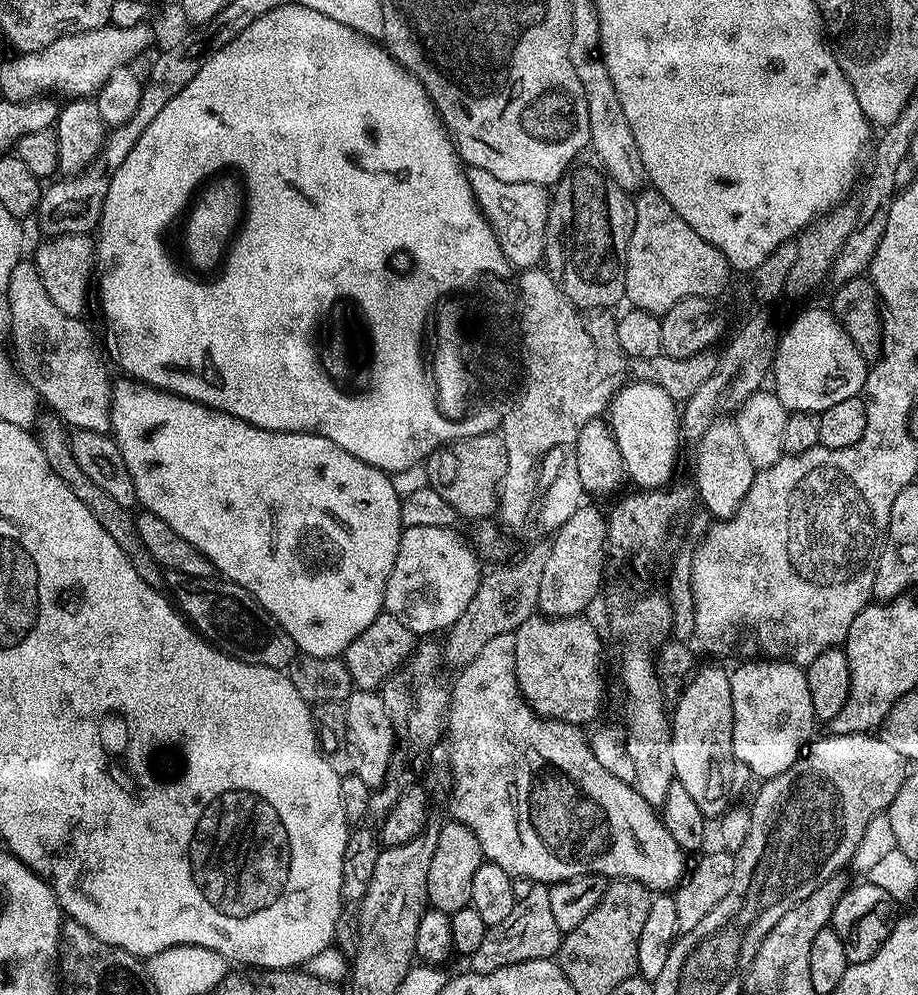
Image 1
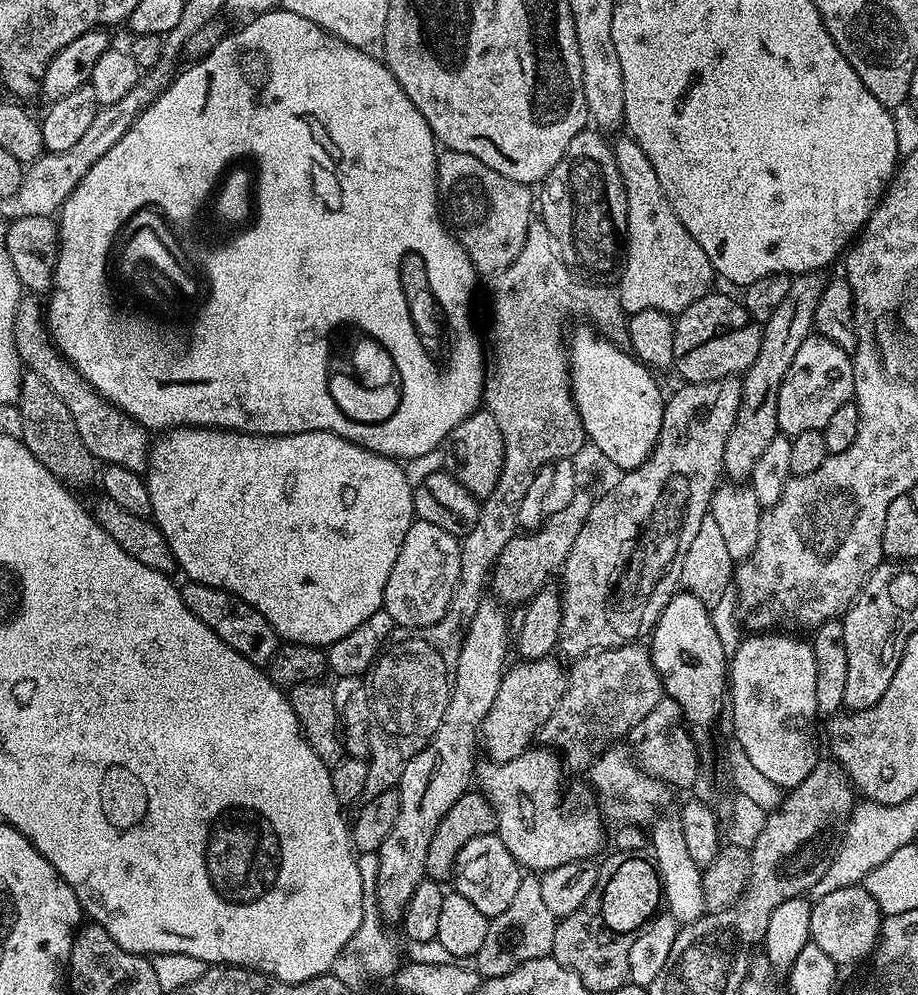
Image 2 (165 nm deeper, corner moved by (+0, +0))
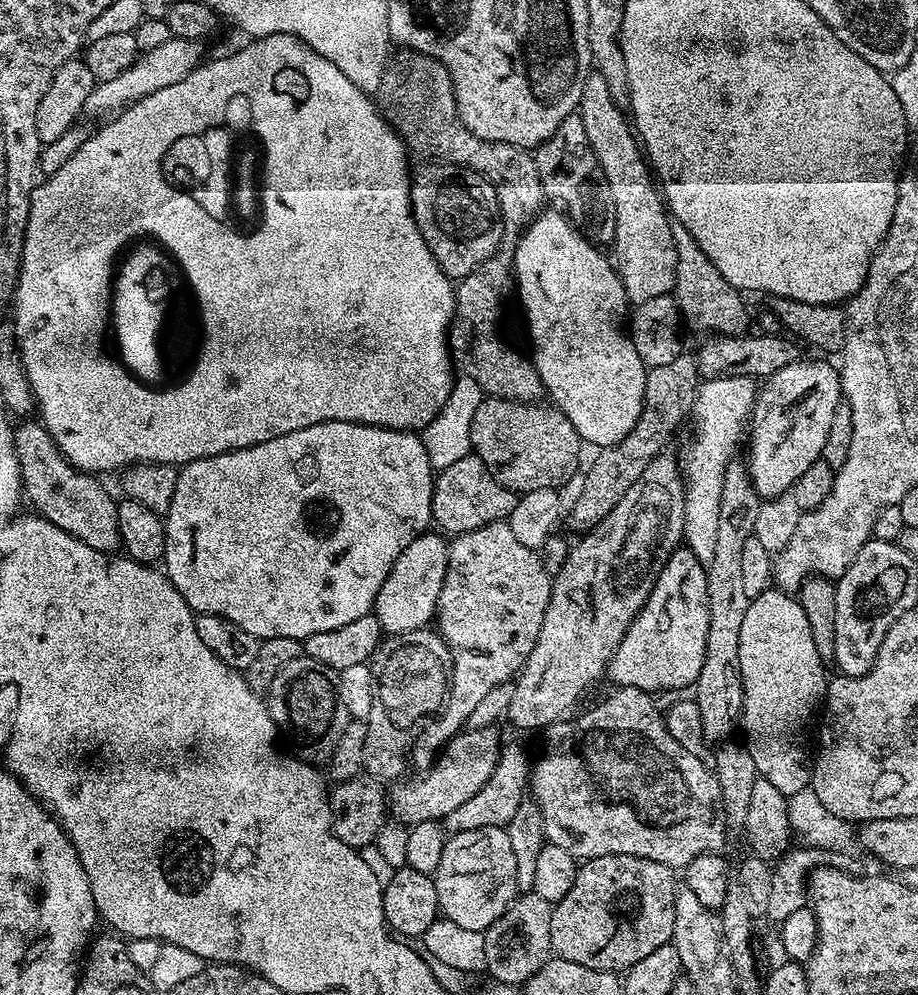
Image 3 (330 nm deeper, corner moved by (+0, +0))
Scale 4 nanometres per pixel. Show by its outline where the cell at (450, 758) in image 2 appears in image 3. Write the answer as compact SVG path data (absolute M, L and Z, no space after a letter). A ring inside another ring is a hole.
M503 520L482 526L478 530L461 532L449 543L446 578L442 582L442 594L436 603L435 619L440 620L440 637L448 643L452 659L452 683L448 686L448 698L442 711L431 722L425 723L423 735L451 738L467 725L474 706L482 701L494 686L507 681L510 674L519 673L528 661L534 642L538 642L538 630L542 630L542 618L546 606L550 606L553 577L544 568L541 553L530 546L522 546Z

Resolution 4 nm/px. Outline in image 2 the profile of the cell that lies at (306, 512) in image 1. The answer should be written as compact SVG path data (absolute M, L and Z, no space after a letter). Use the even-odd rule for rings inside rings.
M174 428L163 433L160 441L151 445L148 453L146 483L150 494L150 516L162 530L166 542L176 559L176 567L188 575L193 584L205 584L222 588L224 591L242 598L270 626L274 626L281 641L289 644L314 644L327 646L346 638L350 630L355 630L370 618L370 614L381 611L384 606L386 578L394 570L398 550L402 550L402 538L410 530L414 519L413 485L406 478L404 464L390 456L380 456L371 452L354 440L333 432L299 432L289 436L255 436L249 432L230 432L227 428Z

